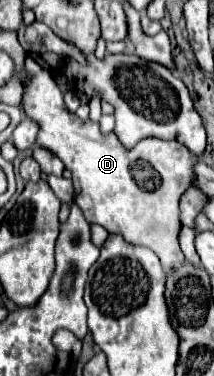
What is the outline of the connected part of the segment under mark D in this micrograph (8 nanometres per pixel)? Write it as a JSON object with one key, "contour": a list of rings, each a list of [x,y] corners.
{"contour":[[[30,53],[26,57],[24,71],[26,71],[26,87],[24,87],[22,107],[24,107],[24,113],[32,121],[36,121],[40,127],[36,143],[38,143],[38,147],[46,147],[56,157],[60,157],[62,163],[66,165],[66,169],[72,173],[74,203],[78,203],[84,217],[90,219],[90,223],[102,225],[110,233],[120,233],[128,243],[150,247],[158,255],[158,259],[166,271],[174,269],[176,265],[182,265],[184,255],[178,245],[178,235],[180,235],[178,201],[180,201],[180,195],[188,187],[194,185],[192,183],[192,177],[194,177],[192,167],[194,167],[196,157],[190,155],[190,151],[186,151],[186,147],[178,141],[162,141],[162,139],[154,139],[154,137],[142,139],[134,149],[126,151],[118,143],[118,137],[114,133],[102,135],[98,123],[82,121],[66,109],[64,93],[60,91],[56,79],[54,79],[54,71],[42,59],[42,55]]]}

